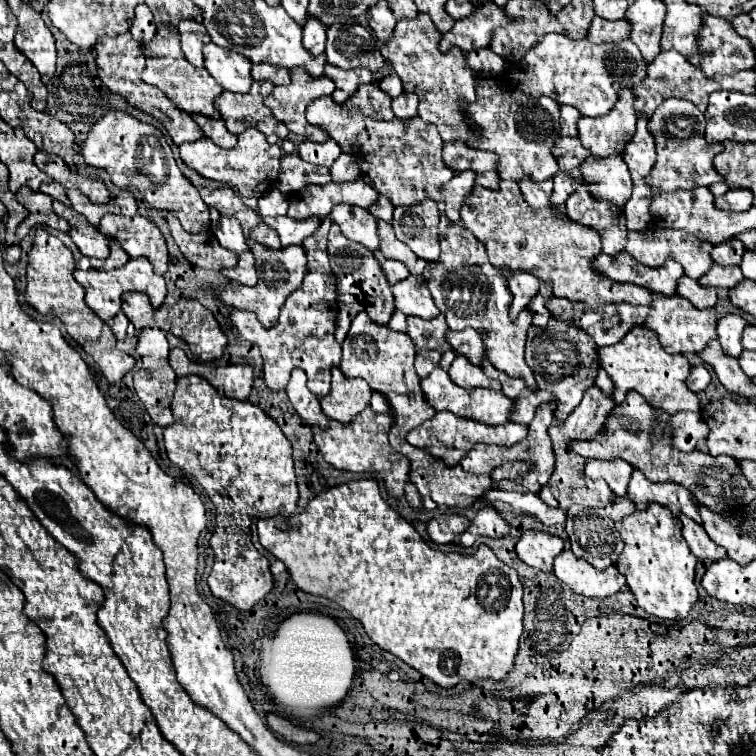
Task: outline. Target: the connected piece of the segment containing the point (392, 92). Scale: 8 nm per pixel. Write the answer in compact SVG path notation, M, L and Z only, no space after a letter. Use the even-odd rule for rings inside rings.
M390 74L388 78L384 78L380 84L378 84L390 98L398 98L402 94L402 84L400 84L400 78L396 74Z

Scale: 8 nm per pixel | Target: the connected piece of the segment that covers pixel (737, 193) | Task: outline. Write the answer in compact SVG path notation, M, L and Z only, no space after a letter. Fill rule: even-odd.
M730 190L724 196L718 196L714 200L718 210L732 210L732 212L744 212L752 206L752 192L748 190Z

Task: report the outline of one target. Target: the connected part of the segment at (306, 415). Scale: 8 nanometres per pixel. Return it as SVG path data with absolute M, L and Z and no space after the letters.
M294 370L292 378L288 382L286 394L294 406L294 410L298 412L298 416L308 422L310 426L320 426L326 428L328 426L328 418L324 416L324 412L320 410L320 402L312 396L312 392L306 386L306 376L302 370Z

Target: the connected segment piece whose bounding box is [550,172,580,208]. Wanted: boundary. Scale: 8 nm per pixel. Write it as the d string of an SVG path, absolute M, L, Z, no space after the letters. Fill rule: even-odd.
M558 172L552 180L554 180L554 190L552 190L550 202L552 202L552 206L560 208L568 200L568 196L576 190L576 186L580 184L580 180L574 182L566 172Z

